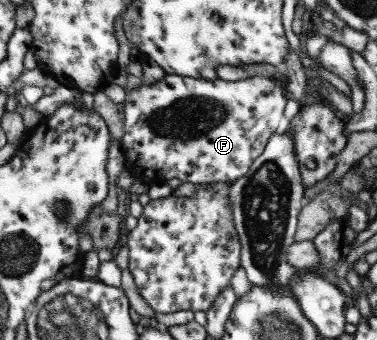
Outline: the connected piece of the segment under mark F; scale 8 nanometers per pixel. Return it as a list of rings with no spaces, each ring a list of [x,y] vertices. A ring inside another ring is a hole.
[[[166,74],[153,84],[141,85],[125,94],[121,107],[125,133],[121,150],[126,159],[124,168],[133,178],[147,184],[178,178],[182,182],[206,185],[216,182],[232,183],[247,174],[253,161],[261,156],[271,135],[284,124],[284,109],[289,92],[277,78],[255,75],[237,81],[205,80]]]

